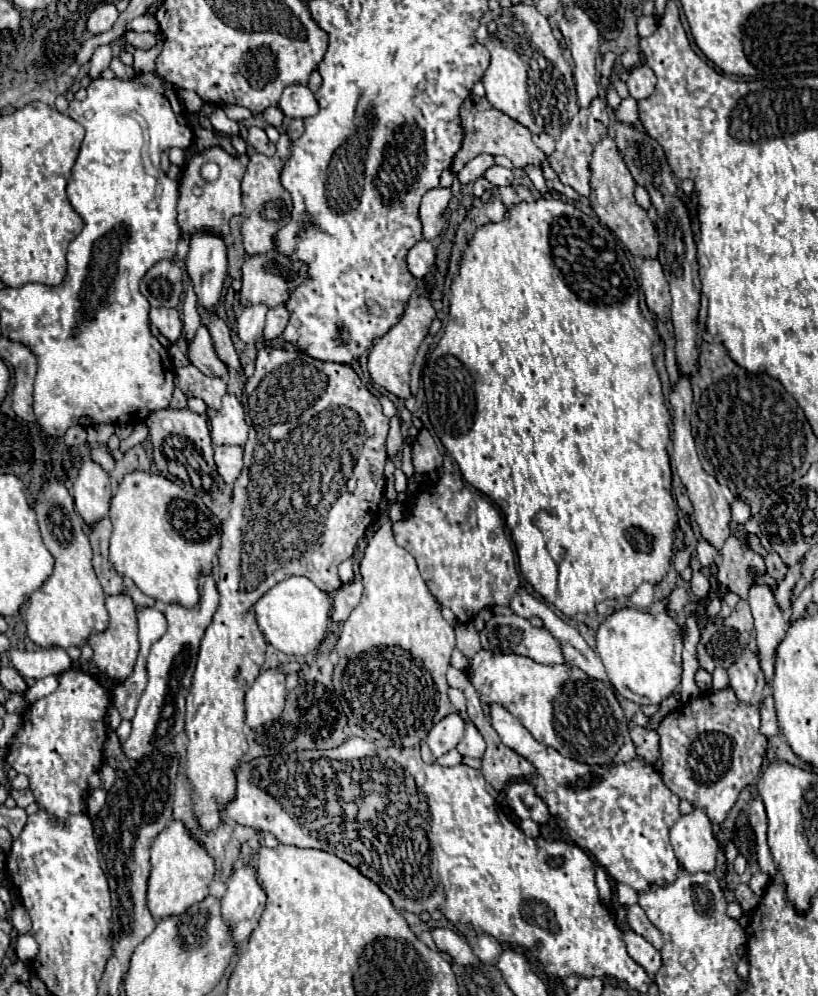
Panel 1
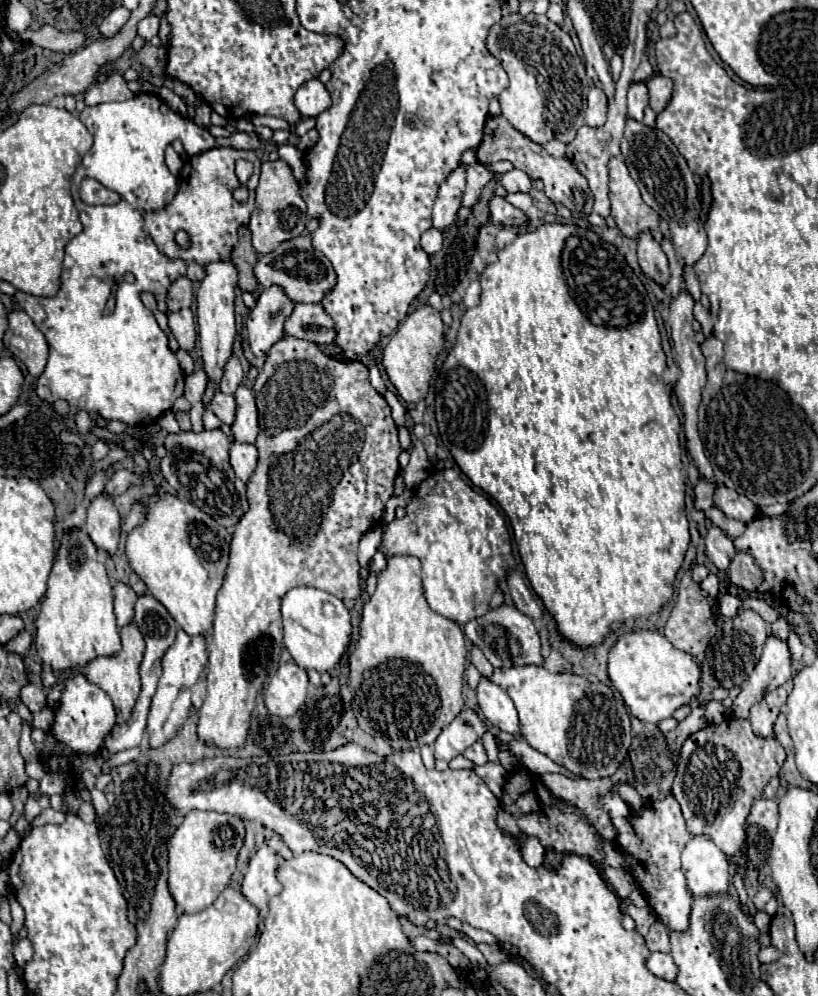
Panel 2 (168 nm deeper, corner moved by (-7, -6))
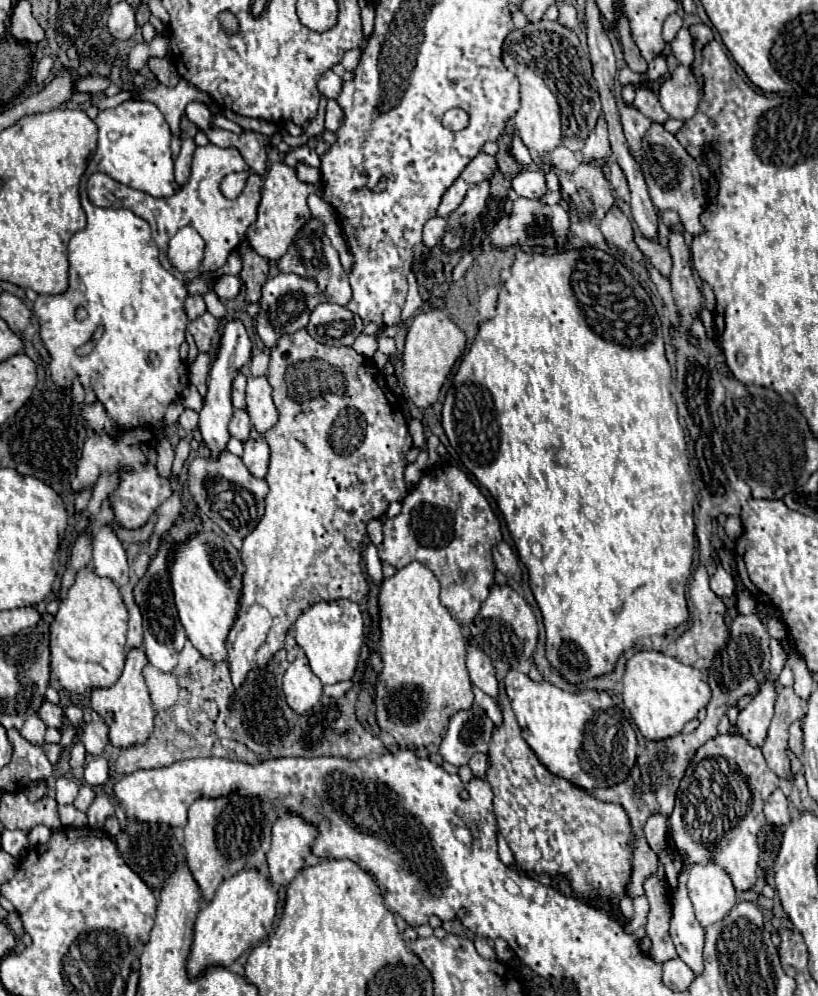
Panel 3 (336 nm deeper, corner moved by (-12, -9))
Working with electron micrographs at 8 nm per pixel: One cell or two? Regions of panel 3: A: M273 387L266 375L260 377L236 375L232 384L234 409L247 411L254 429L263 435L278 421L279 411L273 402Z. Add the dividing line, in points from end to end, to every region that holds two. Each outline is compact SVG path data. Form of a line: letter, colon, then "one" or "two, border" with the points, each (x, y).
A: two, border (248, 377), (245, 383), (246, 409)

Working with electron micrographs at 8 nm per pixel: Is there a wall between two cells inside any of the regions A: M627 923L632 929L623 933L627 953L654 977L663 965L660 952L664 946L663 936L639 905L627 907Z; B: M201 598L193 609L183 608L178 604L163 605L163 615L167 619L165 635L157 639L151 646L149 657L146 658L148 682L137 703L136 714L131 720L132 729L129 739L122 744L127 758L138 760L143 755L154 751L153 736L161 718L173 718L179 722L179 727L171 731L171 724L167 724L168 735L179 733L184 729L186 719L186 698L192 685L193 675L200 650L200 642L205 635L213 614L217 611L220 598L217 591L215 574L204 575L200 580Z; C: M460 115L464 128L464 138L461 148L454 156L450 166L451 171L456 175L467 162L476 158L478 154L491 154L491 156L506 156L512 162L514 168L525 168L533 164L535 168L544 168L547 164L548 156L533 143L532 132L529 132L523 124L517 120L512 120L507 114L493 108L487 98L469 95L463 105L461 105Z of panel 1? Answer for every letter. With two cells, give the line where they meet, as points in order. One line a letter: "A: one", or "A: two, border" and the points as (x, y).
A: two, border (632, 930), (642, 935), (659, 951)
B: one
C: one

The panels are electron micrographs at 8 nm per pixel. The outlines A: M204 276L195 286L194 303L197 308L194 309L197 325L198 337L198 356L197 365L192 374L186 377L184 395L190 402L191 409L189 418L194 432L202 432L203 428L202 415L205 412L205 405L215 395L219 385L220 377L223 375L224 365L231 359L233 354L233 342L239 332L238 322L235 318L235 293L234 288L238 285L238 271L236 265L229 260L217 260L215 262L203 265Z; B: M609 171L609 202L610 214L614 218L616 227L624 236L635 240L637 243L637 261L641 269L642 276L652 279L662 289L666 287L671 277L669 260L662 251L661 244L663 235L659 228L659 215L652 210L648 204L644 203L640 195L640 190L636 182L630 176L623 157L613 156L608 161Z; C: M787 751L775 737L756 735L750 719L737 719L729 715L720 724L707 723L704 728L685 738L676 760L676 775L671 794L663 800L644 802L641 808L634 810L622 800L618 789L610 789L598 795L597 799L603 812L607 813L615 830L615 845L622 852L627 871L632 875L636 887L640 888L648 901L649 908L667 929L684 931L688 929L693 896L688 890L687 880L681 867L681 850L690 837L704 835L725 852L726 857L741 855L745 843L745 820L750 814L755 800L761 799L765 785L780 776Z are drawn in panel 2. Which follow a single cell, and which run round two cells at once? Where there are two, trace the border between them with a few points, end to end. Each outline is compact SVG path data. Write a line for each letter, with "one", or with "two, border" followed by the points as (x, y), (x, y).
A: two, border (198, 358), (202, 361), (207, 376), (202, 399), (204, 405)
B: two, border (636, 241), (636, 238), (642, 232), (648, 232), (658, 242)
C: two, border (671, 792), (679, 804), (684, 822), (691, 836)

